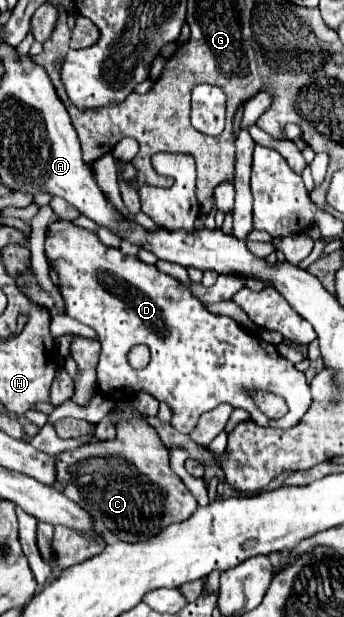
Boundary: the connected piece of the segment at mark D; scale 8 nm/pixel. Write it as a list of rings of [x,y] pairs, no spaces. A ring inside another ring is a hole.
[[[56,221],[50,225],[50,235],[46,237],[46,257],[52,259],[58,275],[60,289],[66,301],[66,311],[72,319],[92,327],[98,333],[102,353],[98,361],[98,385],[106,397],[128,397],[128,391],[138,393],[144,391],[156,397],[160,403],[166,403],[172,409],[170,425],[180,433],[192,433],[202,413],[212,411],[220,403],[228,403],[234,409],[248,411],[250,419],[260,427],[294,427],[304,411],[308,411],[312,403],[310,385],[302,371],[298,371],[290,361],[280,357],[274,345],[260,341],[250,335],[230,317],[216,317],[206,311],[206,307],[190,293],[190,289],[182,287],[174,277],[160,273],[154,265],[146,265],[136,257],[126,257],[120,249],[110,249],[98,241],[92,231],[80,229],[70,221]],[[144,343],[150,347],[152,361],[146,369],[132,369],[128,365],[128,345]],[[248,387],[266,389],[270,393],[282,395],[288,403],[288,413],[282,419],[268,419],[260,411],[250,411],[250,397],[246,393]]]

